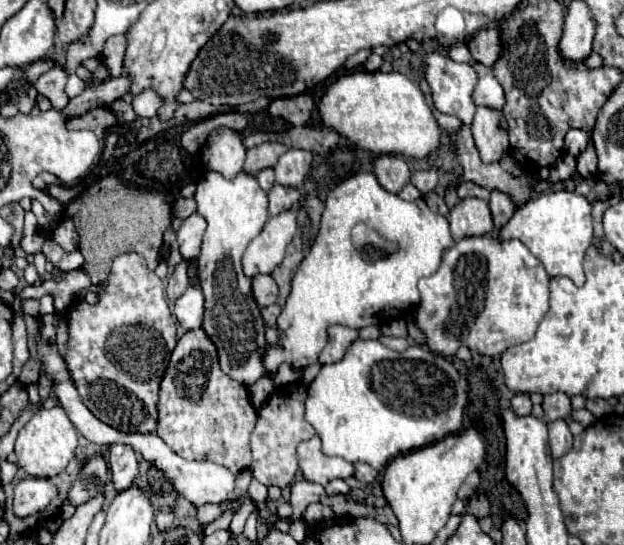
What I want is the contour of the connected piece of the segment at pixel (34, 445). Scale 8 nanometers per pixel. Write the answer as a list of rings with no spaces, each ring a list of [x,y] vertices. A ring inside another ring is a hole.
[[[54,406],[52,410],[40,408],[16,438],[18,468],[36,478],[52,478],[68,466],[68,462],[74,458],[76,446],[78,446],[78,432],[72,426],[66,412],[60,406]]]

